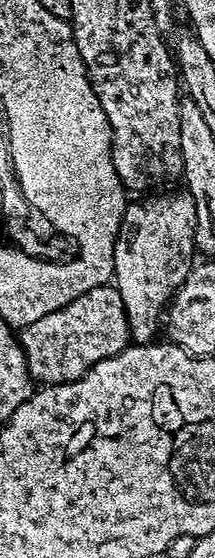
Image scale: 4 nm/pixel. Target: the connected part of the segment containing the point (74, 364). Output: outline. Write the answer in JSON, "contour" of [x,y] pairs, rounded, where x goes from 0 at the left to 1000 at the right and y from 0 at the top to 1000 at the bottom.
{"contour":[[[516,509],[414,516],[414,523],[358,530],[358,538],[265,559],[228,559],[228,566],[191,566],[191,573],[102,586],[84,609],[126,640],[126,663],[167,686],[274,692],[293,685],[349,685],[470,645],[591,625],[600,593],[563,523]]]}

